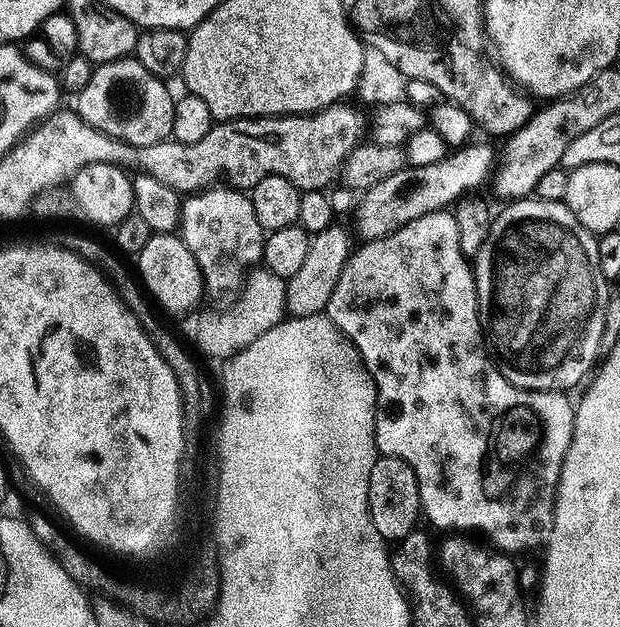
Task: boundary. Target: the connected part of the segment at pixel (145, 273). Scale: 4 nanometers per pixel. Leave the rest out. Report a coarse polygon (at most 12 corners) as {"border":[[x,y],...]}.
{"border":[[156,233],[136,271],[162,313],[202,303],[205,280],[180,235]]}

